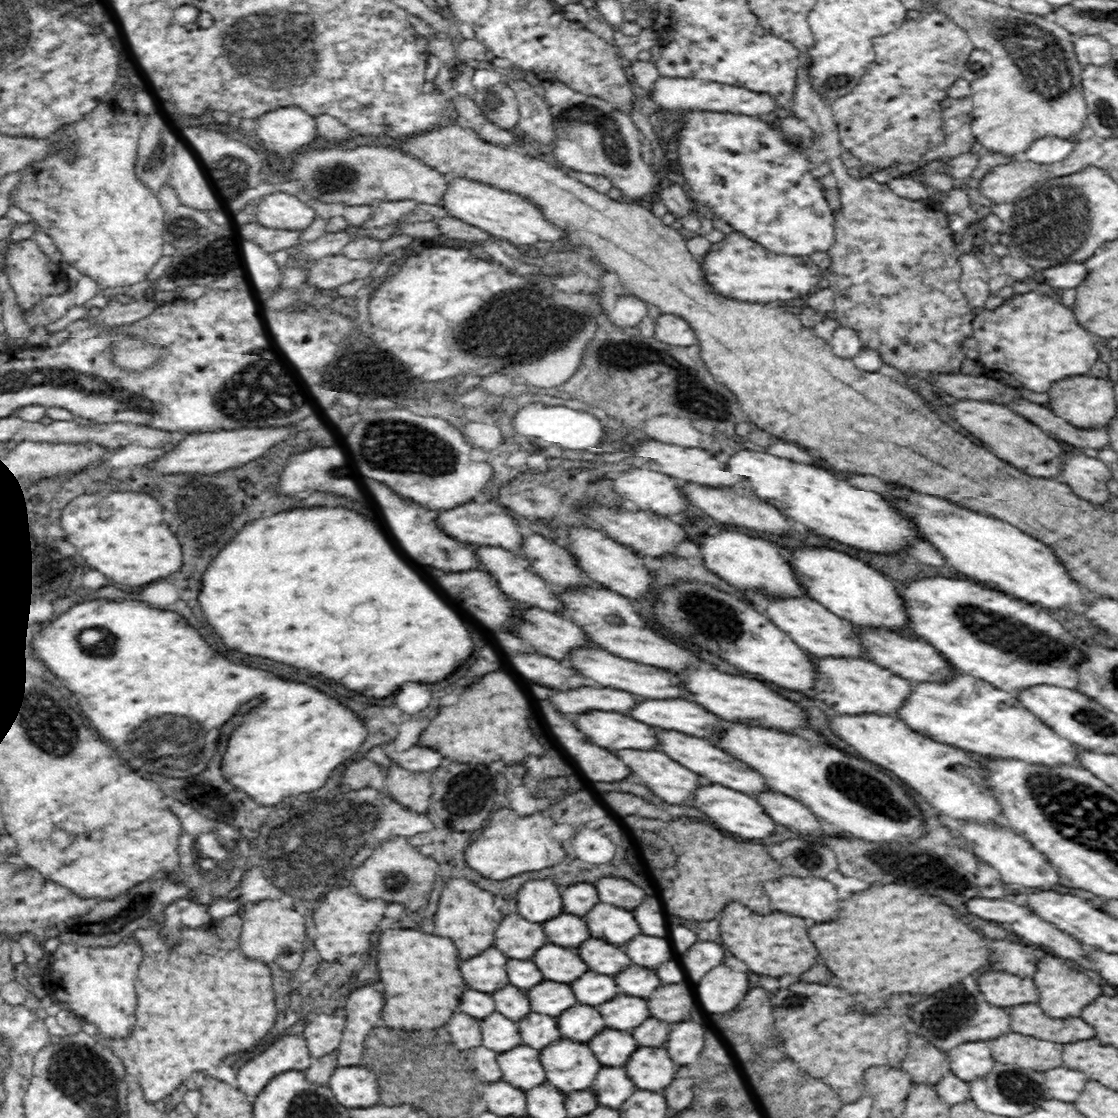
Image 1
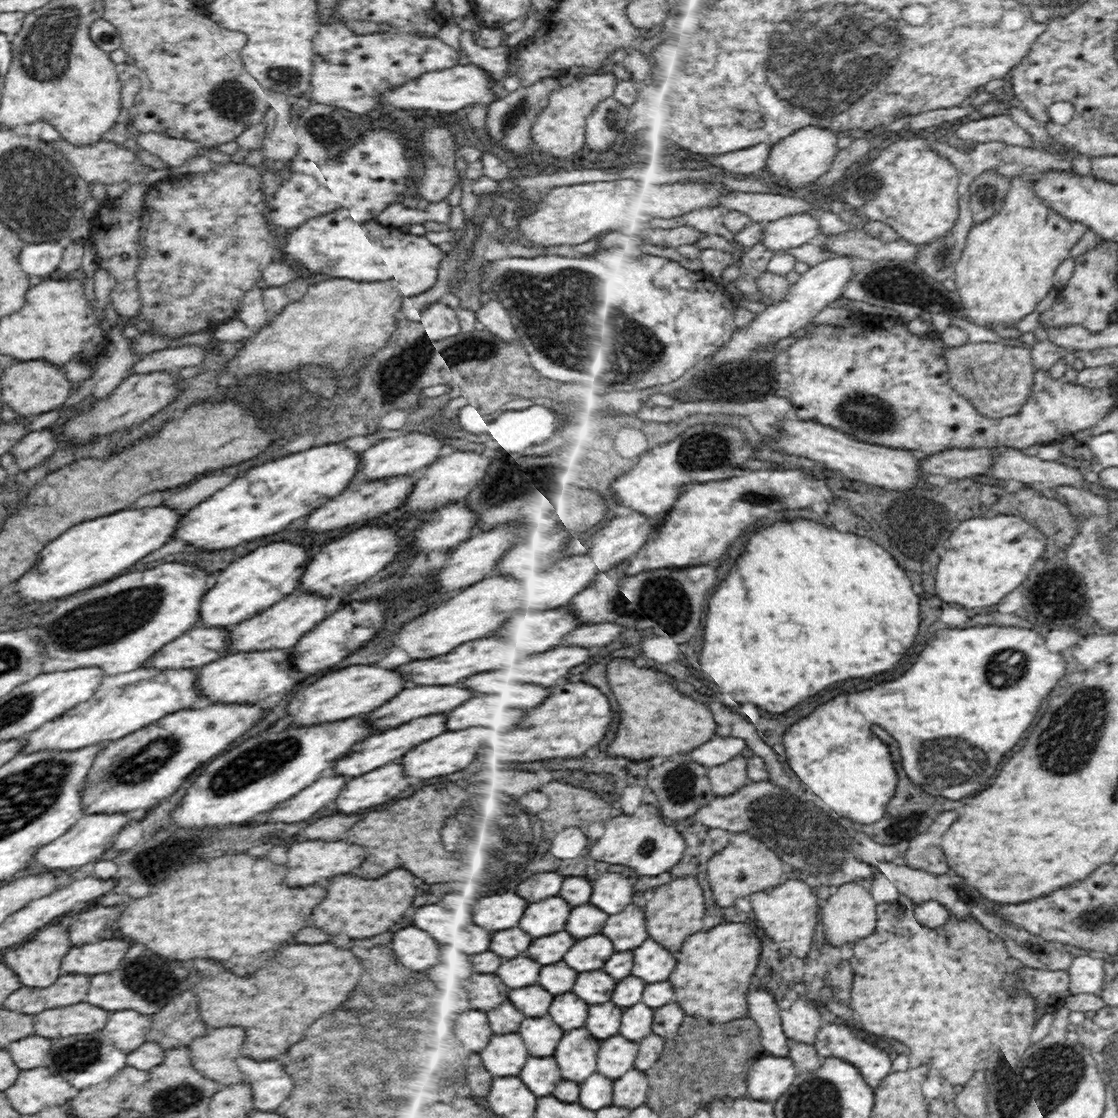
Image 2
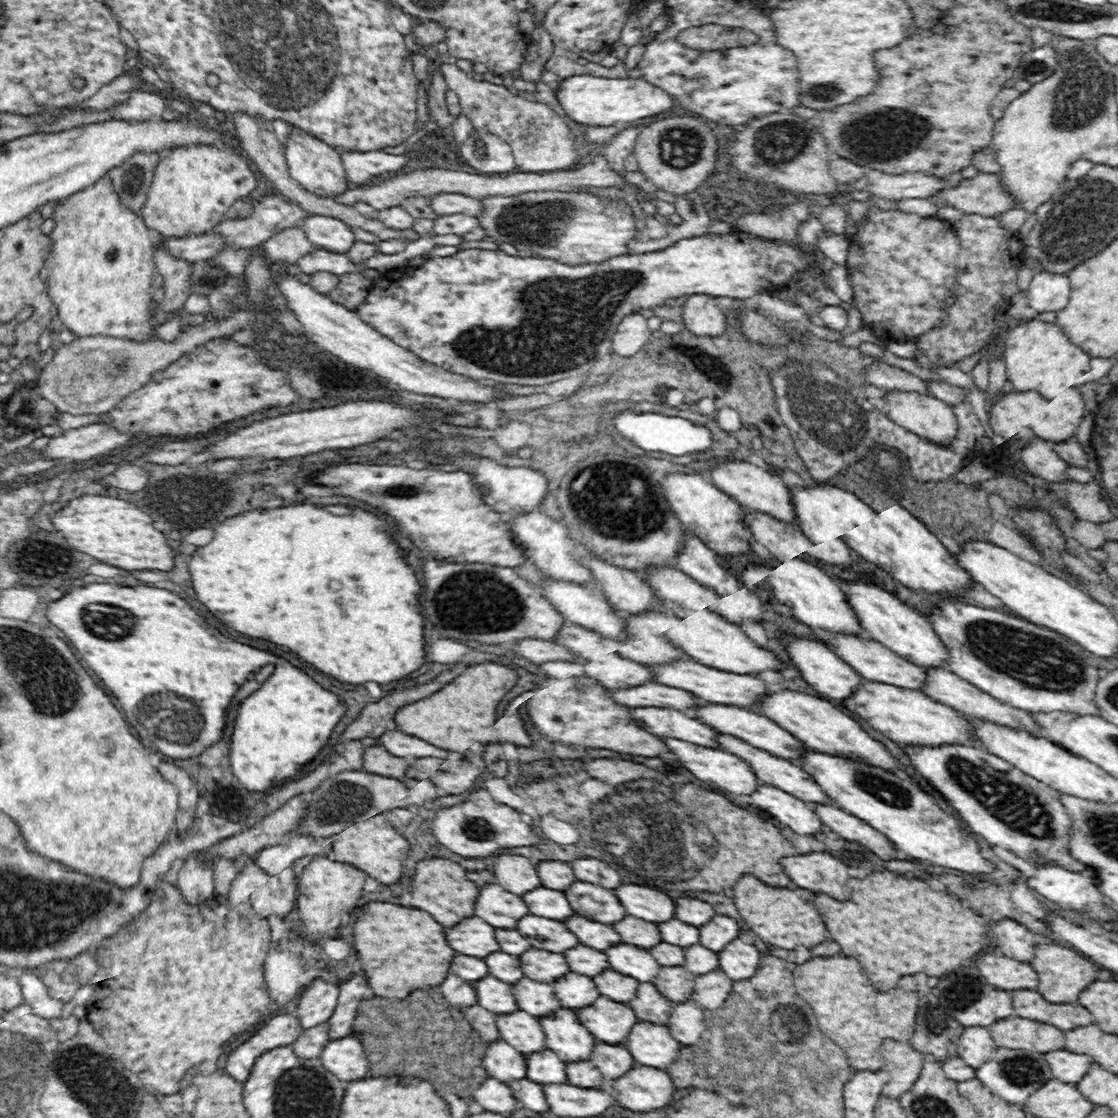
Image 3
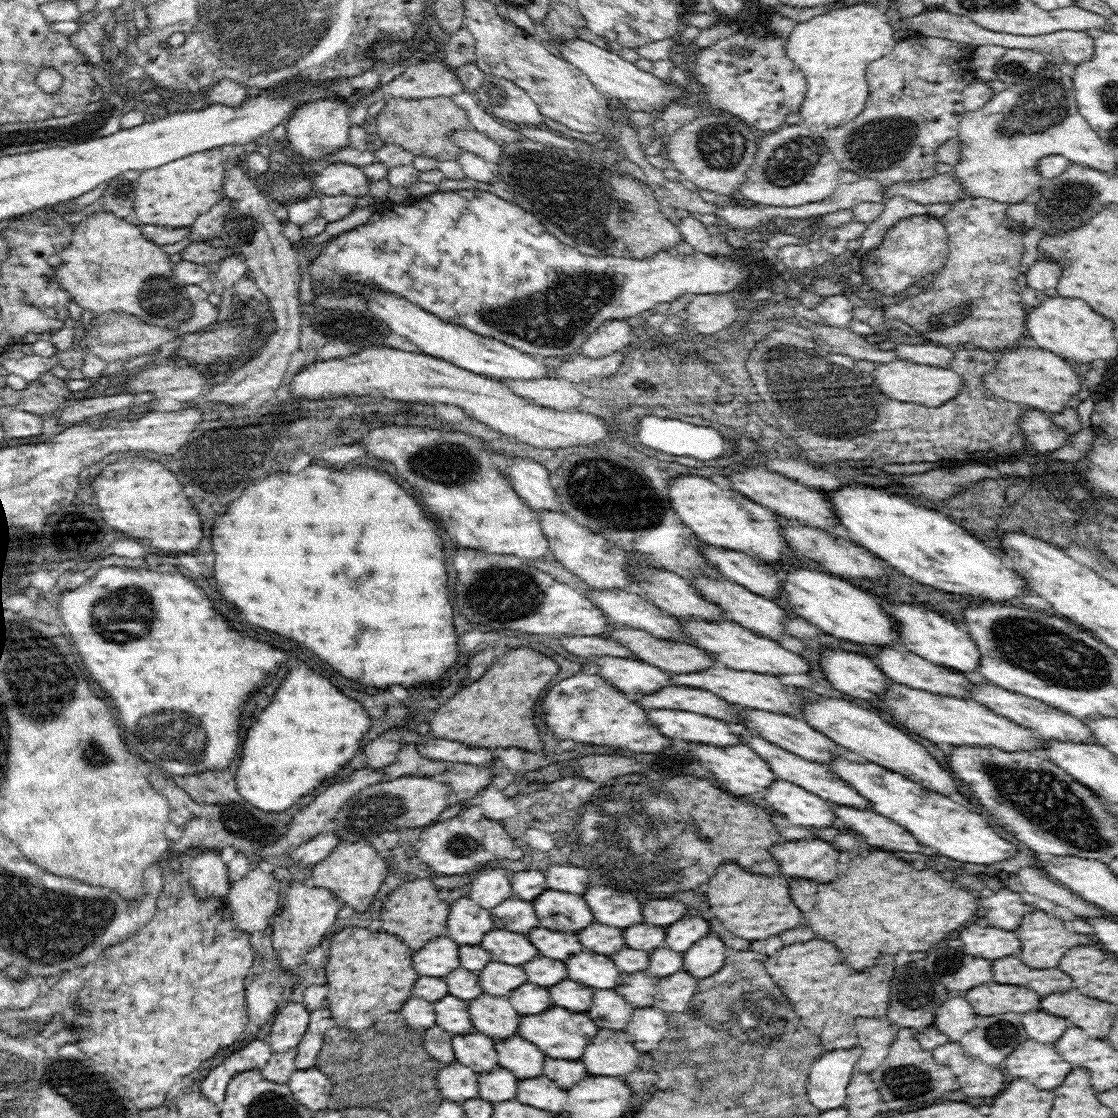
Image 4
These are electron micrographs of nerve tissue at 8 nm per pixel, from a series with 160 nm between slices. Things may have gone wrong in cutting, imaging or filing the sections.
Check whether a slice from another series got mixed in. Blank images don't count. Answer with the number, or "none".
none

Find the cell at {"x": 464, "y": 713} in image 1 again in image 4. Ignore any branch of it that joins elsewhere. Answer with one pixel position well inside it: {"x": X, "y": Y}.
{"x": 498, "y": 710}

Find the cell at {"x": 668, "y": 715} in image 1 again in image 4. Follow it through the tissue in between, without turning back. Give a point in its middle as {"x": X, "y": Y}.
{"x": 796, "y": 737}

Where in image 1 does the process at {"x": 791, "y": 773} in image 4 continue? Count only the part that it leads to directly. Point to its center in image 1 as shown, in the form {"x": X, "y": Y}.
{"x": 697, "y": 755}

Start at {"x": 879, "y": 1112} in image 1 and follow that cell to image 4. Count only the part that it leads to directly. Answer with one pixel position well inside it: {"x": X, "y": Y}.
{"x": 877, "y": 1038}

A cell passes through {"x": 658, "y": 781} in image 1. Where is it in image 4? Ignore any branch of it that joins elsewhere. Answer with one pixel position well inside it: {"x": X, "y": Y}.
{"x": 745, "y": 772}

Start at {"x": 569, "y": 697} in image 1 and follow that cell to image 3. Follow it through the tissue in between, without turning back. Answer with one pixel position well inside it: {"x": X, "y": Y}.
{"x": 651, "y": 695}

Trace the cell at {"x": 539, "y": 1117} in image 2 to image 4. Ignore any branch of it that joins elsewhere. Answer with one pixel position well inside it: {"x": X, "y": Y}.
{"x": 510, "y": 1117}

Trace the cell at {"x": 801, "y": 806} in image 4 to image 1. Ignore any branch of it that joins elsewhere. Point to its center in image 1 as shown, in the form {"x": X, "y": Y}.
{"x": 735, "y": 813}

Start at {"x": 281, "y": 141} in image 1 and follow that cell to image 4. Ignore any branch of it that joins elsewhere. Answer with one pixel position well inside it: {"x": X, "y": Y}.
{"x": 318, "y": 129}

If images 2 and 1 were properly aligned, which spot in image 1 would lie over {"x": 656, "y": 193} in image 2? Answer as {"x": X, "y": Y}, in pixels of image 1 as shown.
{"x": 439, "y": 177}

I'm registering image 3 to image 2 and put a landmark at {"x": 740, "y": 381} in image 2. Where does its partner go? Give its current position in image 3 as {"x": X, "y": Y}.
{"x": 373, "y": 382}

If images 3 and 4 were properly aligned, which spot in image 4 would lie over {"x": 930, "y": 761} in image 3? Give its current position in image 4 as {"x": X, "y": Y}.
{"x": 940, "y": 753}

